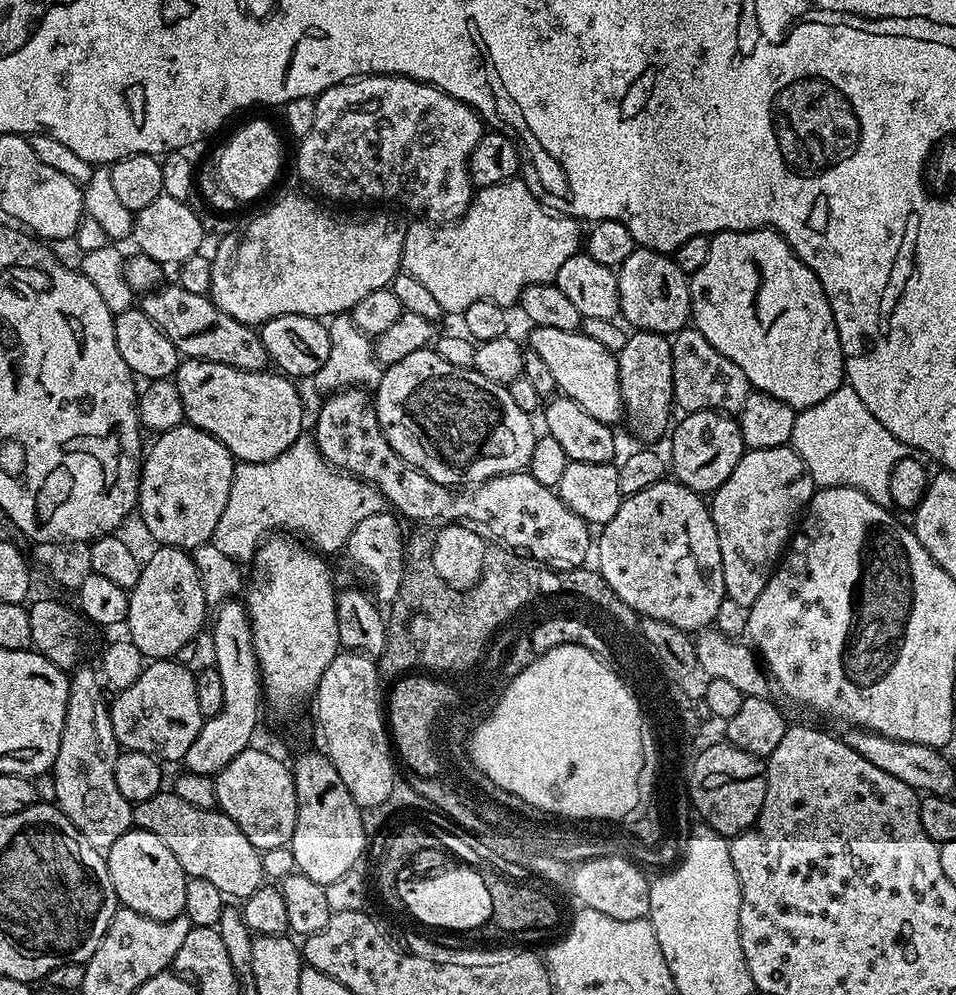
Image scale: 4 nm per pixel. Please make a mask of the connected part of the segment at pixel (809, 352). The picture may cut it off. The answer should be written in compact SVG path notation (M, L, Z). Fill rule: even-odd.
M756 228L752 232L715 233L710 239L710 255L706 257L706 263L702 266L702 270L691 273L688 289L692 303L690 320L696 331L702 334L702 338L706 338L706 342L710 342L710 346L714 346L714 350L718 350L718 354L730 358L730 362L734 362L734 366L738 366L738 370L742 370L742 374L746 374L749 385L755 391L770 394L799 410L822 402L822 398L830 398L830 394L834 394L834 390L838 390L845 383L842 342L838 338L838 326L834 322L830 302L822 290L822 282L818 282L818 278L814 274L814 270L810 270L810 266L806 266L797 258L792 247L787 244L779 232L770 228Z

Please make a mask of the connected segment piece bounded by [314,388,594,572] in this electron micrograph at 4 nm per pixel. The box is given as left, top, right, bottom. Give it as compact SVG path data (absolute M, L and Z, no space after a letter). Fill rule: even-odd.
M342 388L331 393L316 416L314 439L324 461L333 468L347 472L372 484L392 504L405 521L417 520L420 526L451 525L463 522L481 536L527 558L545 568L558 572L574 571L589 563L594 548L594 532L566 502L555 488L542 486L531 471L507 472L475 485L469 496L452 496L453 489L439 484L424 472L408 464L386 442L386 434L378 422L376 401L371 391L362 388Z

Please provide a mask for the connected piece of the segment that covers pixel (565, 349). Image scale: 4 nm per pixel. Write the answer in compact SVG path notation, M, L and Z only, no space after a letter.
M542 326L533 327L531 331L527 347L534 354L538 354L542 362L546 362L557 389L574 402L578 402L578 406L582 406L582 410L586 410L590 418L598 418L598 422L609 426L615 425L615 420L621 419L624 411L618 382L617 353L611 352L606 346L579 330L567 332L554 326Z

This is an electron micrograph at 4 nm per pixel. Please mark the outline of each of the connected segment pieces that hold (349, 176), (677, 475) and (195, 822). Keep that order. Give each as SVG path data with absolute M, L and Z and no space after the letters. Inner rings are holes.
M358 76L355 80L343 80L341 84L330 86L318 97L315 97L314 126L310 134L299 137L296 148L296 172L316 192L321 192L328 200L345 200L352 206L360 206L363 200L381 200L384 204L401 204L408 212L413 212L413 217L429 224L452 224L462 219L466 210L472 205L474 185L468 176L468 159L478 146L480 137L486 131L485 121L481 120L475 108L466 106L458 98L438 90L433 84L424 84L420 80L411 80L405 76Z
M710 410L690 412L679 418L680 425L677 428L675 425L670 432L670 437L672 436L671 475L676 483L686 485L692 492L701 494L717 492L722 482L726 482L726 478L734 474L734 466L738 466L746 451L742 442L739 419Z
M161 790L133 807L133 825L158 835L190 878L205 878L222 890L225 897L245 900L263 885L259 849L238 829L233 819L219 810L201 810L183 801L175 792Z

